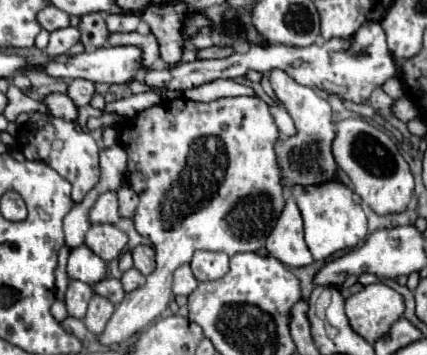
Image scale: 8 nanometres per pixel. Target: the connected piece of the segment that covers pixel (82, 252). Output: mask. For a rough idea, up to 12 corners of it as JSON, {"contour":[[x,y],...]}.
{"contour":[[86,245],[70,251],[68,277],[94,285],[106,261]]}

